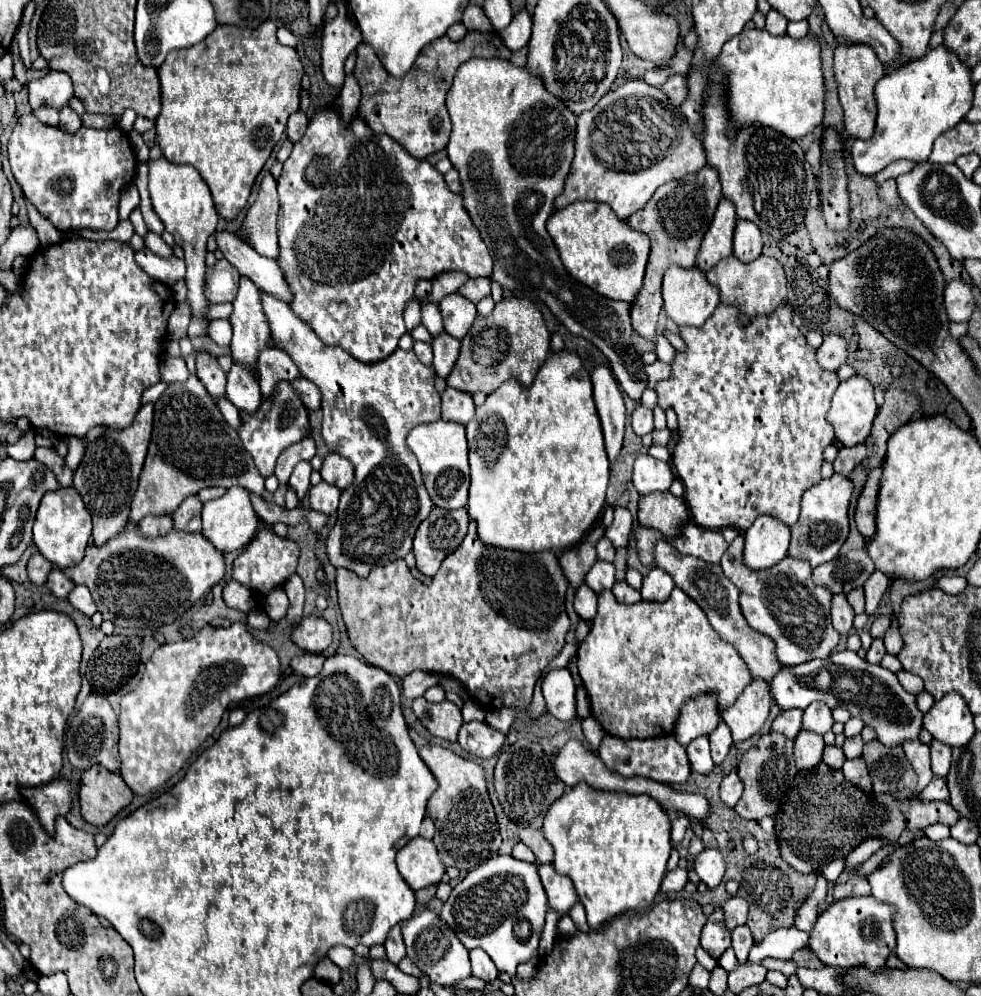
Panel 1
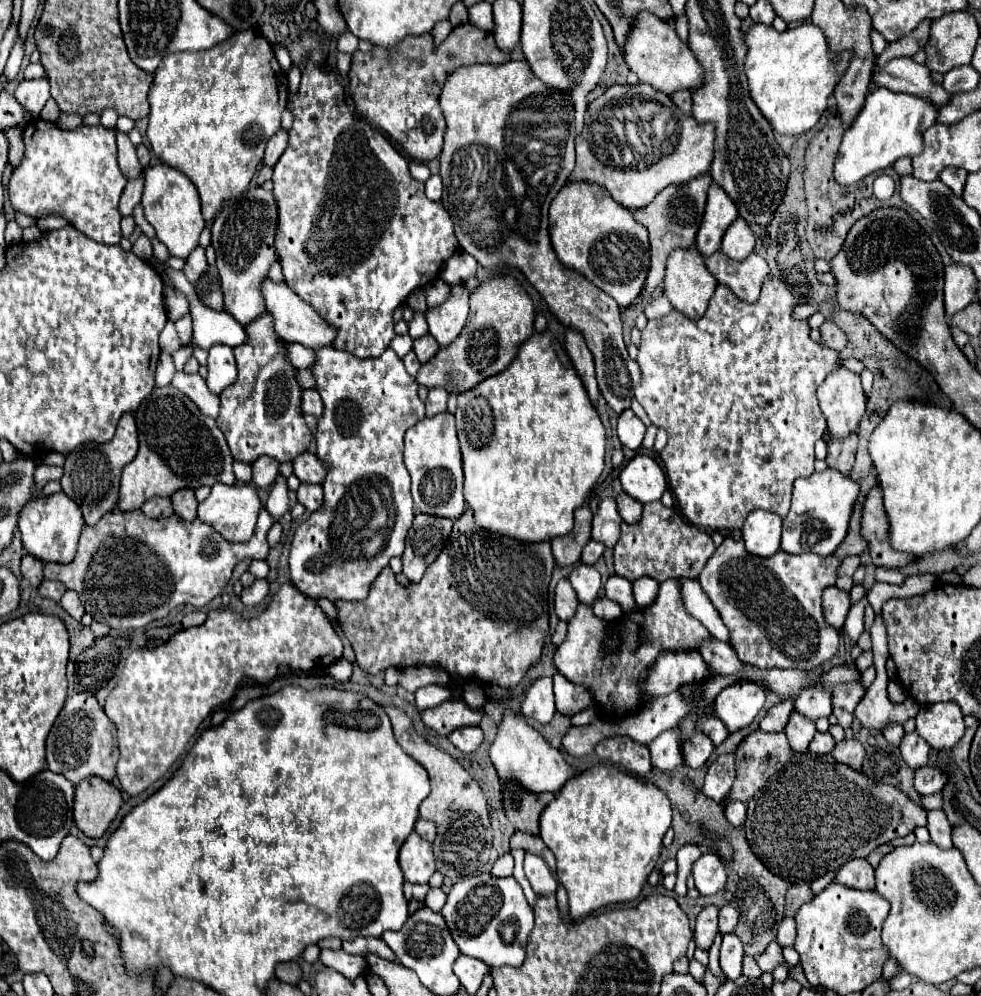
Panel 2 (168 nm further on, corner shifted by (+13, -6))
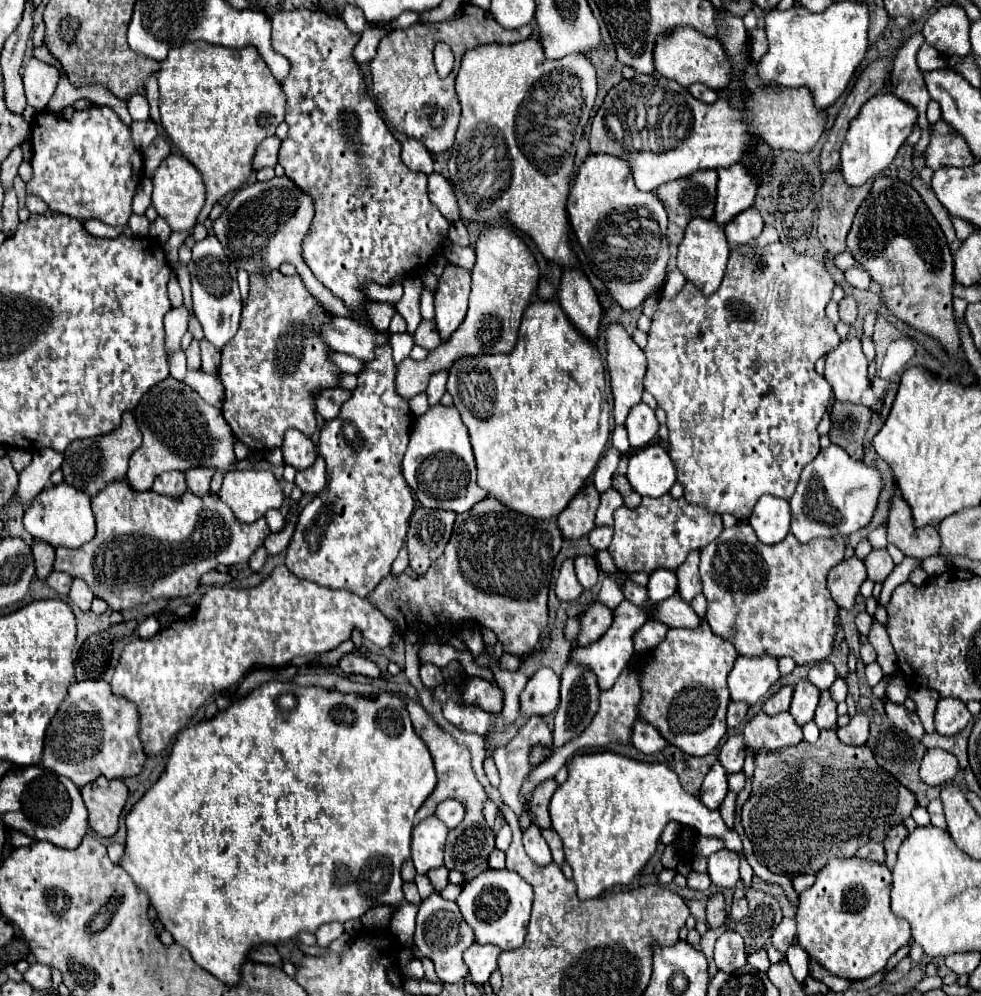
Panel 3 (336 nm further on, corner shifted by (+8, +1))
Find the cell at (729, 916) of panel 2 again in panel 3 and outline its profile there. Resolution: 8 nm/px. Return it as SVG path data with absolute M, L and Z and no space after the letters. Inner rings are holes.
M736 898L732 902L732 918L734 918L734 922L740 920L740 918L744 918L746 912L748 912L748 900L746 898Z

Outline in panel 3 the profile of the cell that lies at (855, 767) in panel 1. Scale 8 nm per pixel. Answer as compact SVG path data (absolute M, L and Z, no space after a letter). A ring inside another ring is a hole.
M858 712L856 716L850 718L850 722L844 728L838 728L838 738L846 744L864 746L868 740L868 724L870 724L870 718Z

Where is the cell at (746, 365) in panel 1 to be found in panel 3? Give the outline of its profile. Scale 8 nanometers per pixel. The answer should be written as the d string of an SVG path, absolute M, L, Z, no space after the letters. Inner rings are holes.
M782 242L768 244L758 254L760 254L760 258L756 264L756 260L744 256L742 252L732 250L730 262L726 268L726 276L724 276L720 288L712 296L704 296L696 286L692 286L692 282L686 282L684 288L674 298L660 300L658 308L654 312L654 318L652 318L650 332L648 332L648 344L644 348L644 354L648 360L648 372L644 378L644 388L656 398L658 406L664 408L668 414L666 424L670 430L670 438L668 438L670 458L676 464L678 482L684 486L684 498L692 504L704 504L716 514L730 512L740 522L752 514L754 504L764 494L772 494L772 496L788 500L794 494L794 488L796 488L796 482L800 478L802 468L808 462L812 462L812 458L820 452L816 426L828 410L832 388L824 380L824 376L820 376L814 370L814 364L820 356L824 356L828 350L832 350L832 348L836 348L836 344L840 344L840 336L836 332L836 326L826 318L826 304L832 300L832 288L836 284L834 284L832 276L828 274L828 270L824 268L824 264L810 258L810 256L796 254L790 246L786 246Z

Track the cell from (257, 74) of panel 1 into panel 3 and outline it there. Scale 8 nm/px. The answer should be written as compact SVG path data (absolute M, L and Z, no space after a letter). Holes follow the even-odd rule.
M188 42L180 48L170 48L168 50L168 56L166 60L160 62L160 72L158 72L158 84L160 84L160 114L162 114L162 126L166 130L166 134L170 136L170 140L180 148L180 152L198 168L198 172L202 174L204 178L204 184L206 184L206 190L208 190L208 198L206 198L206 204L202 210L210 212L212 206L222 198L226 196L228 192L234 192L238 190L240 186L246 184L248 176L252 174L252 154L256 152L256 146L268 138L268 136L274 136L274 130L276 126L284 120L284 112L286 112L286 96L278 84L276 78L272 78L272 72L262 64L262 58L256 54L256 50L252 50L250 46L244 48L244 50L232 50L232 48L224 48L224 46L214 46L214 44L206 44L206 42Z

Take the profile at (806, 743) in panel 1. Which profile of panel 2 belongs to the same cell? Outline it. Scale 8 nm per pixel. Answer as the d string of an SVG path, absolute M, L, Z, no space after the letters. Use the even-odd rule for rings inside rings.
M793 711L789 717L789 723L785 727L785 735L789 739L793 753L805 753L807 745L811 743L813 735L815 735L815 723L803 721L803 717L799 717L799 713Z

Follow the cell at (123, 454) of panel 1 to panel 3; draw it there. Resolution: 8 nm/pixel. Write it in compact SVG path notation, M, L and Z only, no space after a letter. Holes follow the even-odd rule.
M130 412L122 416L120 428L116 428L110 434L96 436L96 438L84 438L72 442L66 452L64 452L64 462L62 462L62 472L64 472L64 482L76 486L78 490L84 490L88 496L96 496L108 482L120 480L126 476L128 460L132 452L142 444L142 434L136 426L136 420Z

